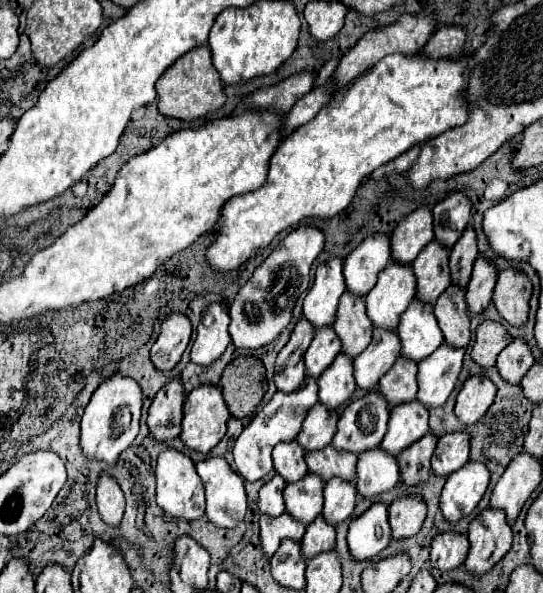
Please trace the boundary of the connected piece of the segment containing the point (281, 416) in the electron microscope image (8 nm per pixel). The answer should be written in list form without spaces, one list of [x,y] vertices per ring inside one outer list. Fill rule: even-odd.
[[[305,375],[305,381],[299,385],[299,389],[295,389],[291,393],[277,391],[273,395],[273,399],[251,419],[251,423],[243,429],[243,433],[235,441],[233,455],[235,455],[237,473],[245,481],[257,481],[257,479],[265,477],[273,469],[273,461],[271,461],[273,447],[281,441],[293,441],[297,437],[299,427],[301,427],[307,411],[317,401],[319,401],[319,397],[317,397],[317,379],[313,379],[311,375]]]

